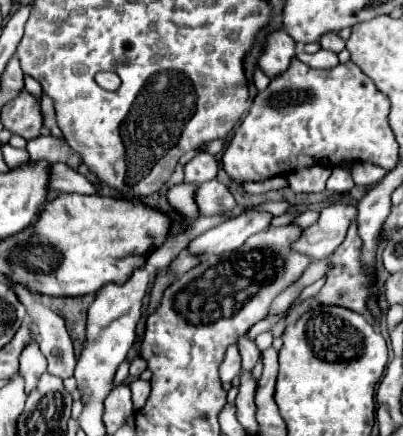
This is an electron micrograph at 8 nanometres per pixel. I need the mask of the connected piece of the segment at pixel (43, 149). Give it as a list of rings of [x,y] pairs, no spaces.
[[[48,135],[48,137],[36,137],[36,139],[28,141],[26,149],[28,149],[32,161],[48,159],[52,163],[62,161],[62,163],[68,163],[72,167],[80,165],[80,157],[66,145],[66,141],[64,139],[56,139],[52,135]]]

